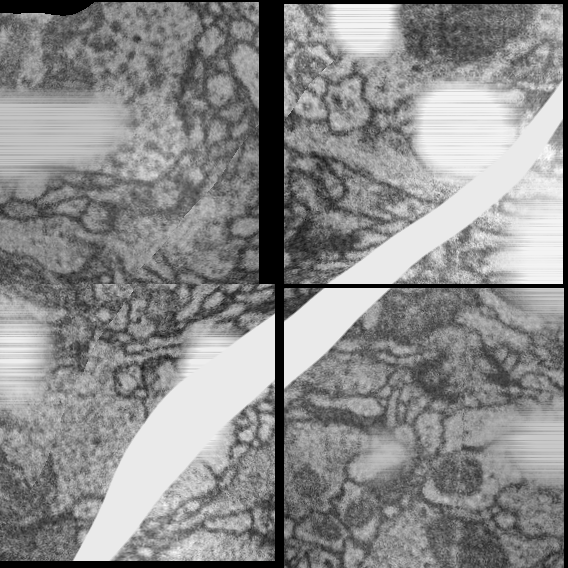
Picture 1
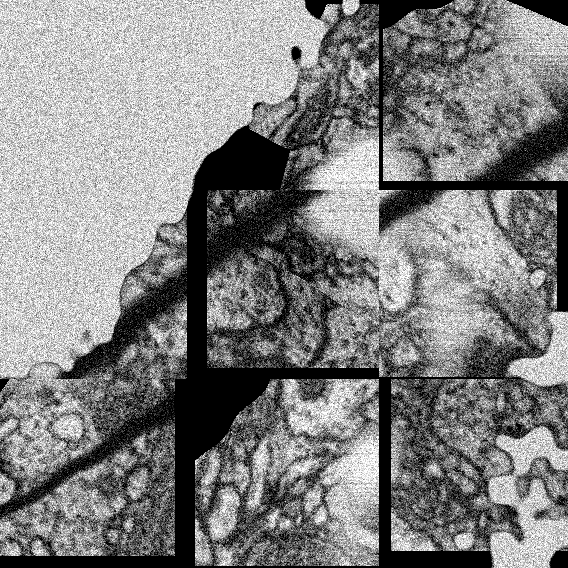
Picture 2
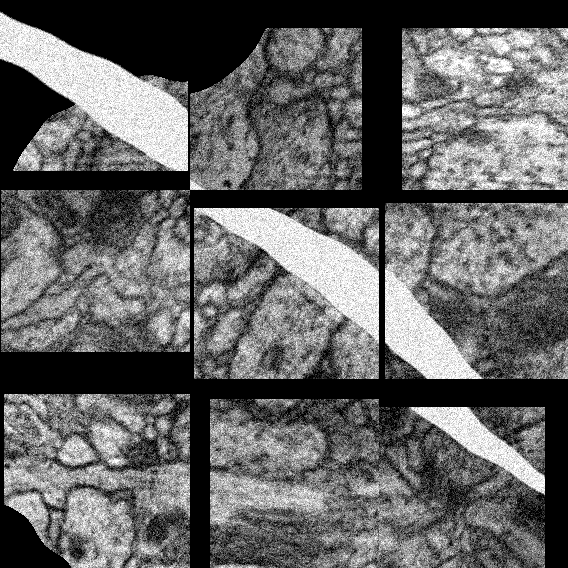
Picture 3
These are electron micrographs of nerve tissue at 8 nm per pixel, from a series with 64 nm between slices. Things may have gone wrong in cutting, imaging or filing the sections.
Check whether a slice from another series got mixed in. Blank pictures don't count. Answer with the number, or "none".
1

